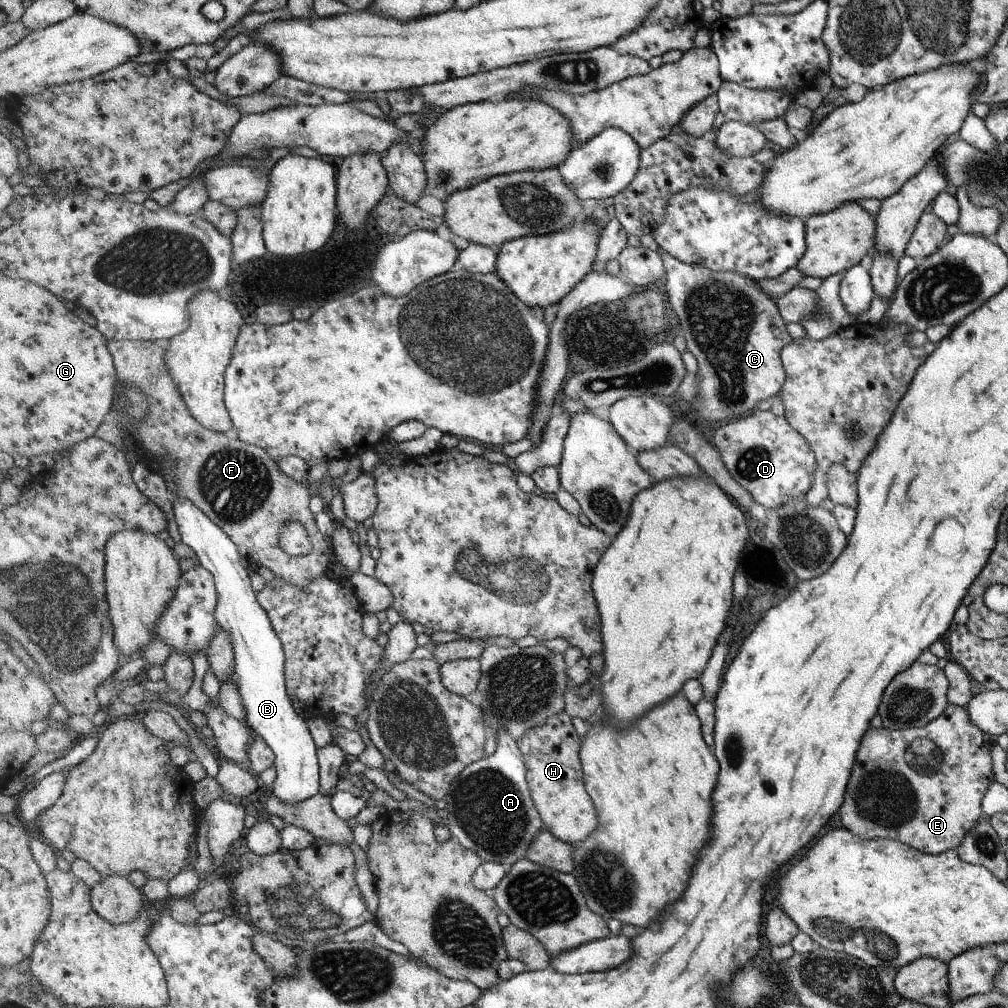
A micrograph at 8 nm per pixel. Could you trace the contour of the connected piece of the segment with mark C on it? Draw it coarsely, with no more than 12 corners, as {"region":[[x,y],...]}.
{"region":[[665,251],[698,361],[698,422],[736,420],[786,380],[776,300]]}

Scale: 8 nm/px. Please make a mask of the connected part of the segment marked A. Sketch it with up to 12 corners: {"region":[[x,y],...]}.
{"region":[[521,748],[466,766],[444,798],[451,837],[506,869],[545,828]]}

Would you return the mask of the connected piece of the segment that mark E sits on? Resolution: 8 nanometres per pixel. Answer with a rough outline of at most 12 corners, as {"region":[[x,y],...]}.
{"region":[[949,704],[870,730],[840,822],[932,855],[982,812],[992,758]]}

